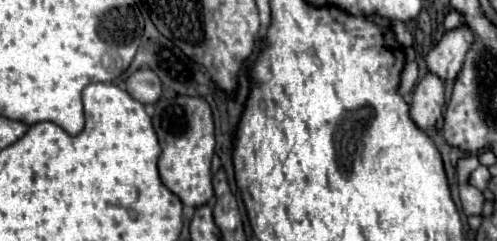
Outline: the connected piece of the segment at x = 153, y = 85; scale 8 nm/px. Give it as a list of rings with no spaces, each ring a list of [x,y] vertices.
[[[138,69],[126,79],[126,91],[142,105],[148,105],[160,99],[162,83],[152,69]]]

